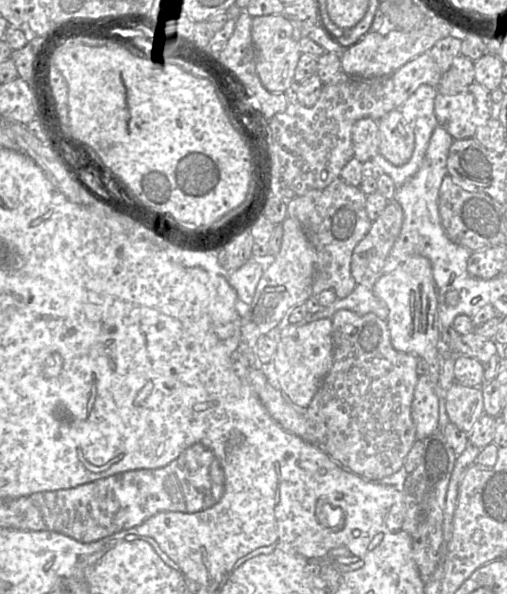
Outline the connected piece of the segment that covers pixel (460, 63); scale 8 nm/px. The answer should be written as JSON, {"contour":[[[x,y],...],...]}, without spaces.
{"contour":[[[465,56],[454,59],[451,67],[444,73],[437,85],[440,95],[453,95],[463,91],[475,82],[474,62]]]}

